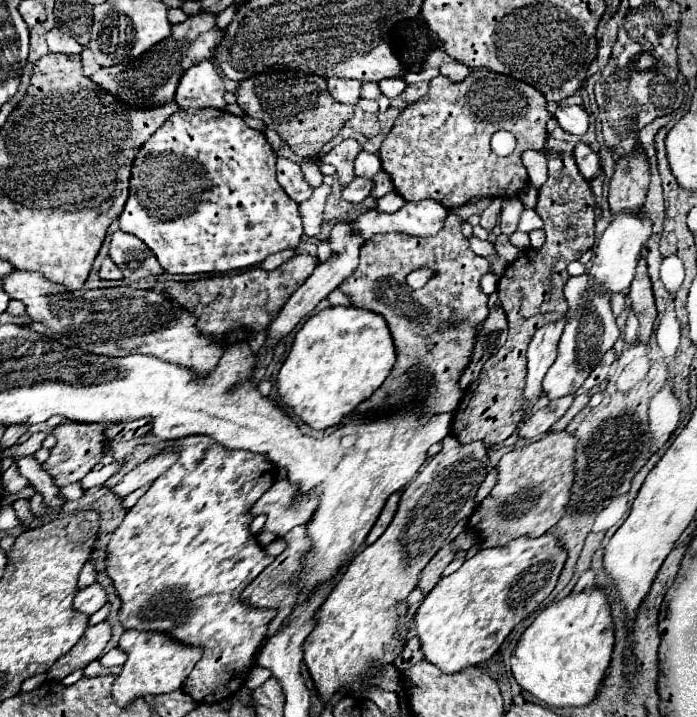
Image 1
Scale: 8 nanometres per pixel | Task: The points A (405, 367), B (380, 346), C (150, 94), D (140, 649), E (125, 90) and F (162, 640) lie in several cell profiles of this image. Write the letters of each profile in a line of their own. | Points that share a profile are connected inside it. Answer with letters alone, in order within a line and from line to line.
A
B
C E
D F

